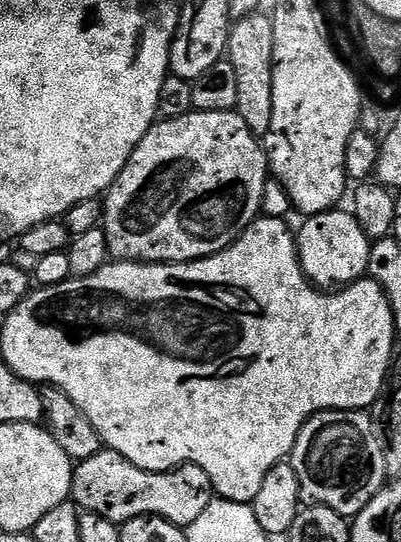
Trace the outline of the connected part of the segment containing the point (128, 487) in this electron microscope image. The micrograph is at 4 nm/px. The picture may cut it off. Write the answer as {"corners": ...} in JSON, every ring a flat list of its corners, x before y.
{"corners":[[103,450,91,458,80,461,73,469,72,503,76,504,82,512,99,514,99,518,107,518,118,526,126,524,140,516,158,516,167,522,178,526,187,526,207,510,207,506,215,499,211,478,199,466,183,464,171,472,148,472,135,466,123,454]]}

